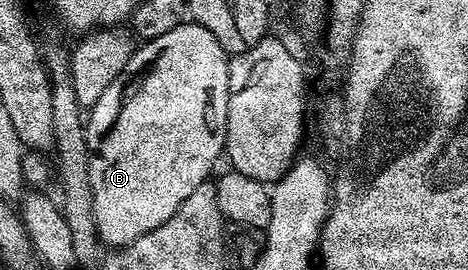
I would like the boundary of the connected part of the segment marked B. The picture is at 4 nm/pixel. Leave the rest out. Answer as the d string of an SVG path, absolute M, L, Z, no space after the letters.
M186 21L179 24L171 33L163 33L163 37L146 39L134 50L131 61L107 85L103 97L95 101L93 107L88 108L87 122L85 125L85 140L89 146L89 164L91 165L91 189L94 197L94 219L97 226L97 236L102 244L113 249L120 249L129 243L135 242L139 237L151 233L151 229L159 229L163 221L167 221L177 212L179 205L199 189L210 178L213 166L217 163L217 158L222 158L225 150L225 134L227 133L227 101L229 100L229 60L230 56L215 41L215 33L211 33L203 24Z

